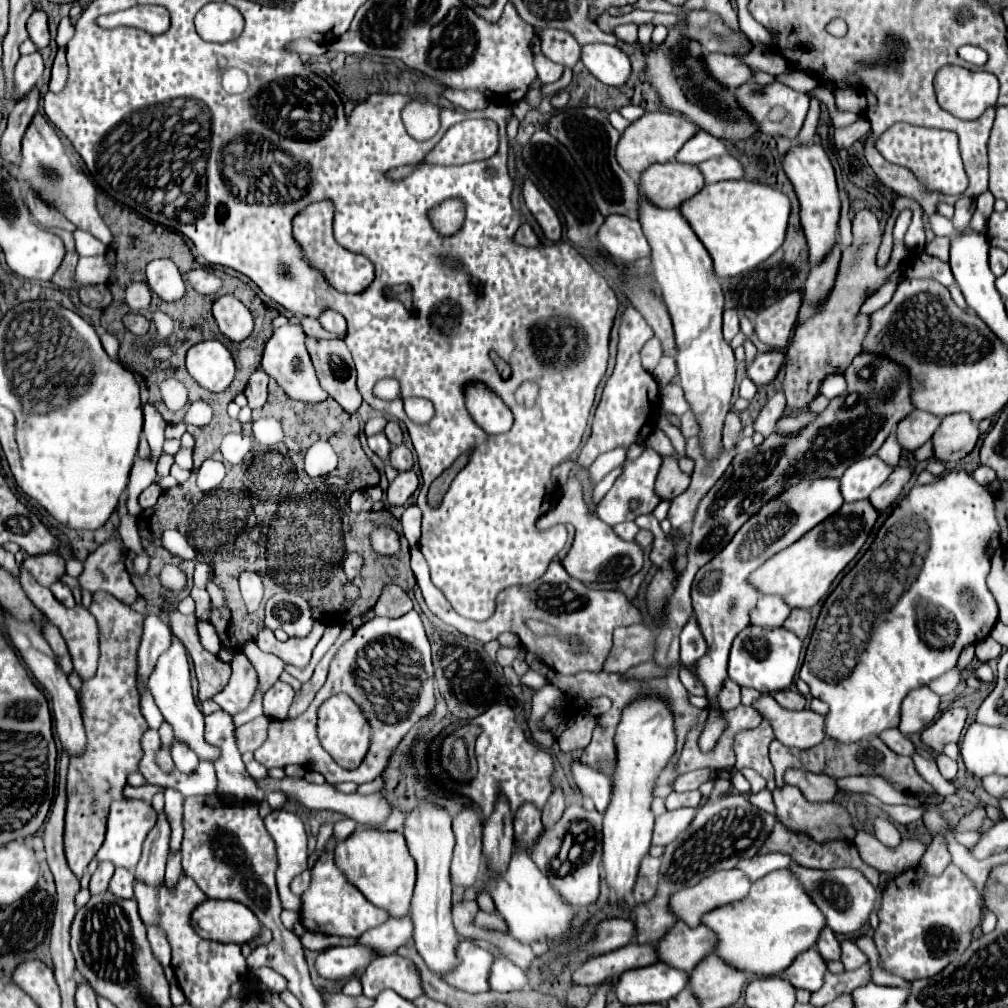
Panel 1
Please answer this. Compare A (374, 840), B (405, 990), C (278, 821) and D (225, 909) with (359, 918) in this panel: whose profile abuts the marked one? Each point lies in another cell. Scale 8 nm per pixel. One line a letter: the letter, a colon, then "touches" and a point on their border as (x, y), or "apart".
A: touches (356, 887)
B: apart
C: touches (299, 905)
D: apart

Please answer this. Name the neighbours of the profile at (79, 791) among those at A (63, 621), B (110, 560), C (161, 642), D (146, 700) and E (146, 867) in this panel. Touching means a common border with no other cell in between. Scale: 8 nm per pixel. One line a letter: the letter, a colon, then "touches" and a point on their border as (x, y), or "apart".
A: touches (98, 643)
B: touches (111, 595)
C: touches (138, 645)
D: touches (139, 704)
E: apart

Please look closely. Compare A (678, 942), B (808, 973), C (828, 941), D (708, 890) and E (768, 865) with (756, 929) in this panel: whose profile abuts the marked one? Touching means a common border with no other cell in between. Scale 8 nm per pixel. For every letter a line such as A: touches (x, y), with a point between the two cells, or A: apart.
A: touches (715, 933)
B: touches (796, 957)
C: touches (819, 936)
D: touches (726, 903)
E: touches (771, 871)

